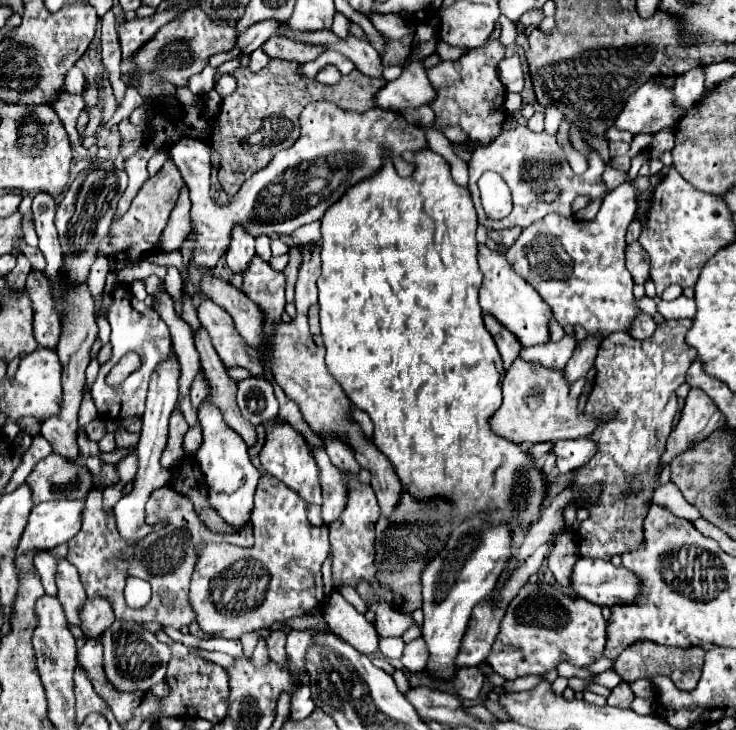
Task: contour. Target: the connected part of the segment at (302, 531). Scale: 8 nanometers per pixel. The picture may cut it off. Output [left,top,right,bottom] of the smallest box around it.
[190,474,328,638]

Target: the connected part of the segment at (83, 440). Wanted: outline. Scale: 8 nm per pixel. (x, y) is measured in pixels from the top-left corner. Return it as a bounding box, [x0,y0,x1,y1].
[76,428,100,460]

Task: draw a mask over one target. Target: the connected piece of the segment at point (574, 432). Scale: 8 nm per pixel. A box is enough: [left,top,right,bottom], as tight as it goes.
[488,358,598,446]

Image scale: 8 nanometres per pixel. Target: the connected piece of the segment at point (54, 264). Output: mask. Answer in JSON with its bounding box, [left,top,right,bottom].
[32,194,62,280]

